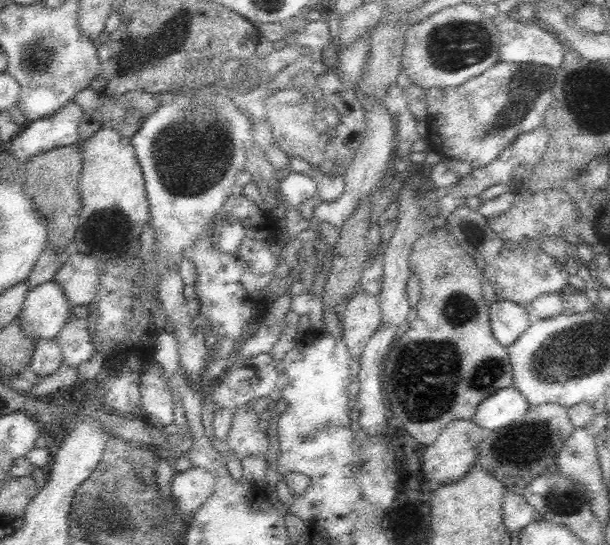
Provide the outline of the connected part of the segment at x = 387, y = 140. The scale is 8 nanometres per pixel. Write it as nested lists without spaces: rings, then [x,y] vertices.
[[[365,99],[362,105],[366,109],[366,133],[359,148],[356,148],[355,156],[349,167],[344,170],[345,186],[341,196],[333,202],[321,202],[315,209],[313,218],[317,222],[329,222],[336,230],[340,230],[343,223],[353,214],[353,211],[361,198],[367,196],[367,192],[375,189],[387,172],[387,166],[393,158],[393,145],[395,142],[395,117],[390,114],[381,99]]]

